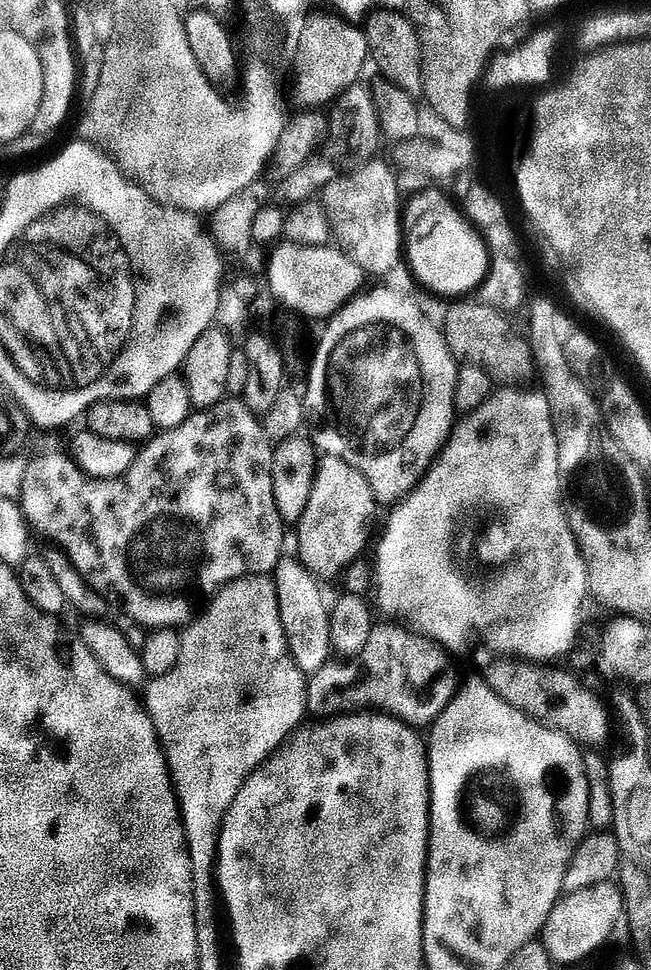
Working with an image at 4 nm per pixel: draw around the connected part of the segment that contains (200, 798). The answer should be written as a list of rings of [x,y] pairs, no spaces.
[[[263,575],[235,580],[233,584],[228,585],[227,588],[223,588],[223,590],[216,595],[211,604],[208,605],[207,610],[201,614],[193,624],[188,625],[182,636],[184,649],[182,650],[180,661],[176,669],[169,675],[149,679],[146,707],[148,711],[152,713],[152,719],[155,720],[161,737],[168,738],[168,735],[172,732],[173,738],[176,739],[172,744],[172,748],[176,751],[177,762],[184,768],[179,769],[177,767],[175,769],[174,780],[177,793],[179,793],[178,799],[187,831],[191,833],[195,839],[197,836],[200,840],[208,840],[211,836],[213,839],[213,837],[217,835],[224,816],[230,810],[234,798],[238,798],[238,794],[244,784],[247,783],[252,776],[256,775],[273,756],[277,755],[281,748],[289,743],[290,737],[301,727],[299,724],[303,722],[304,715],[308,712],[309,677],[296,667],[288,651],[286,628],[282,620],[280,624],[280,616],[282,617],[282,609],[280,607],[280,598],[275,579]]]

